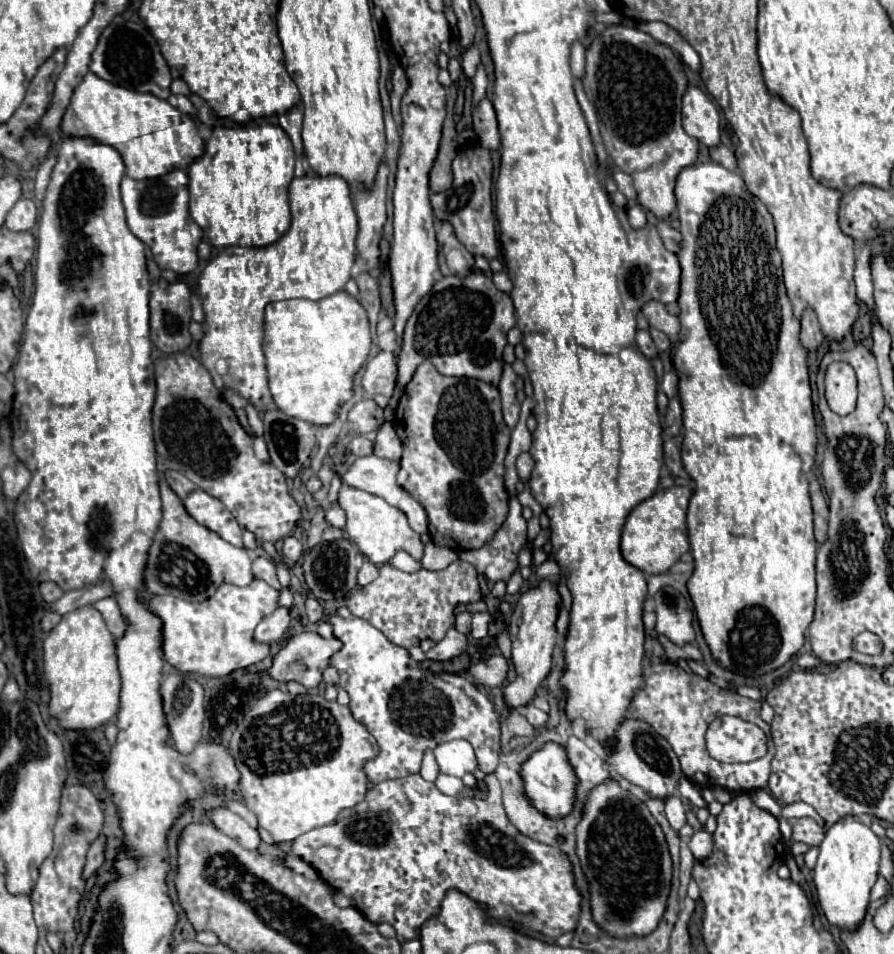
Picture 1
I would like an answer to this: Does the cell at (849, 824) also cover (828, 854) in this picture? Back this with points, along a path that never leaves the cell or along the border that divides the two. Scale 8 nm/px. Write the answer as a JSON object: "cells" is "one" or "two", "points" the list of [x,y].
{"cells":"one","points":[[844,851]]}

